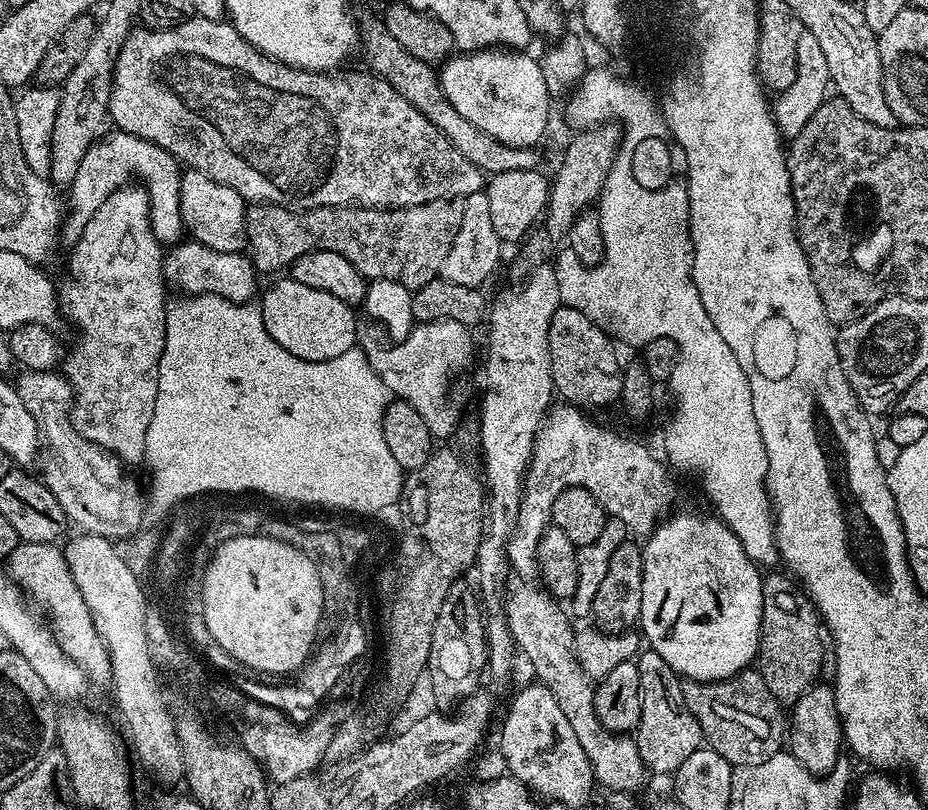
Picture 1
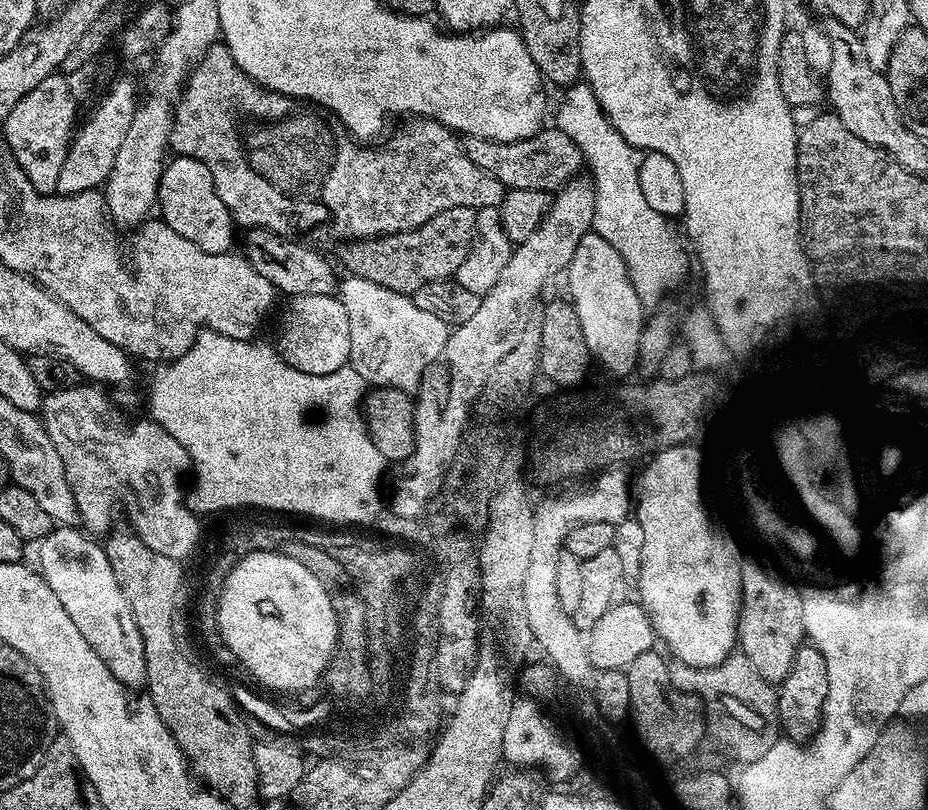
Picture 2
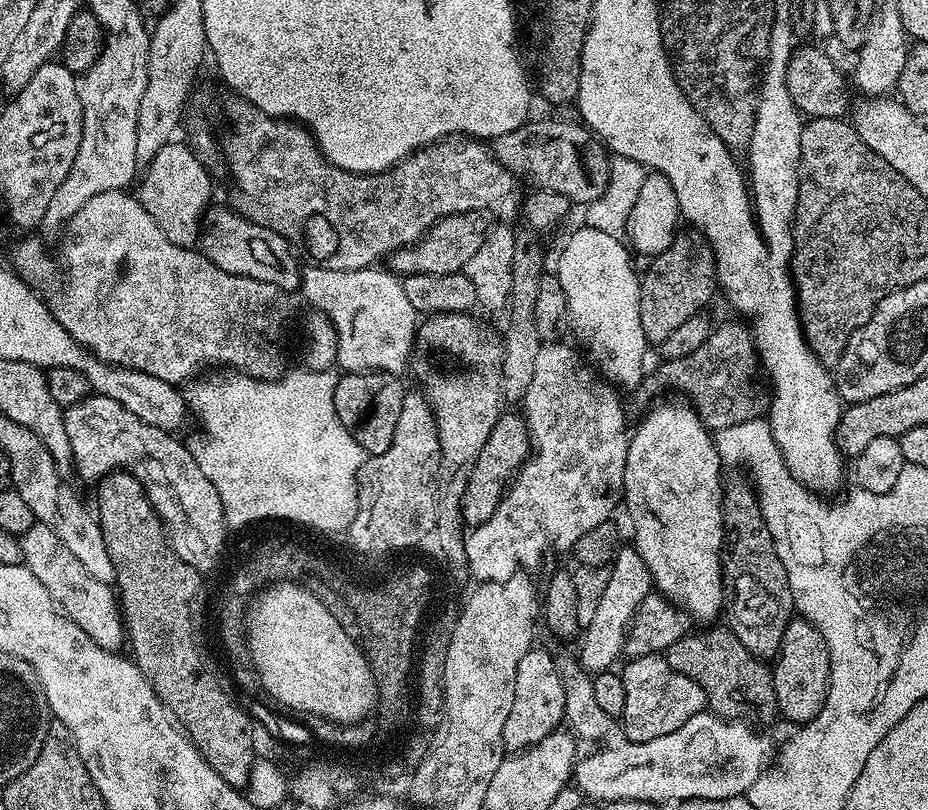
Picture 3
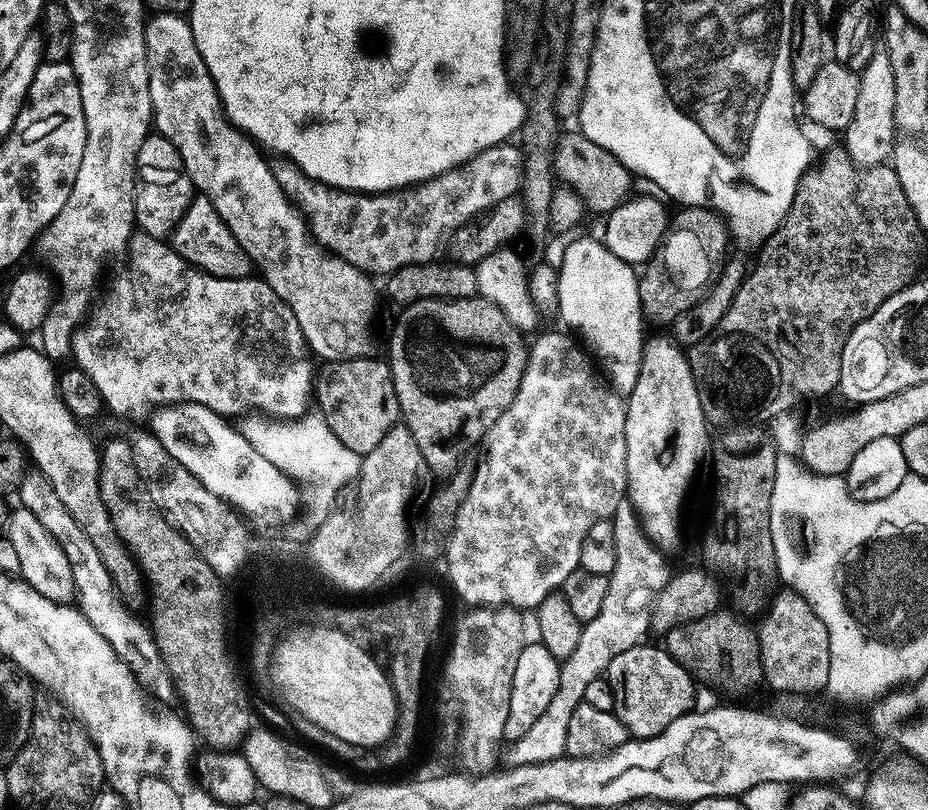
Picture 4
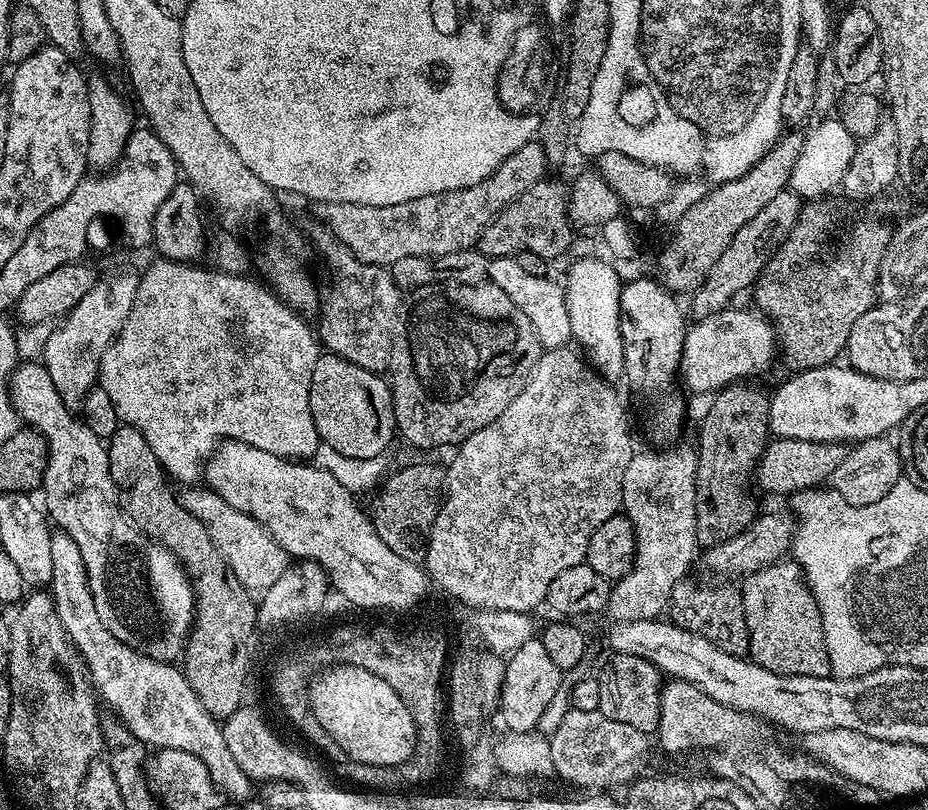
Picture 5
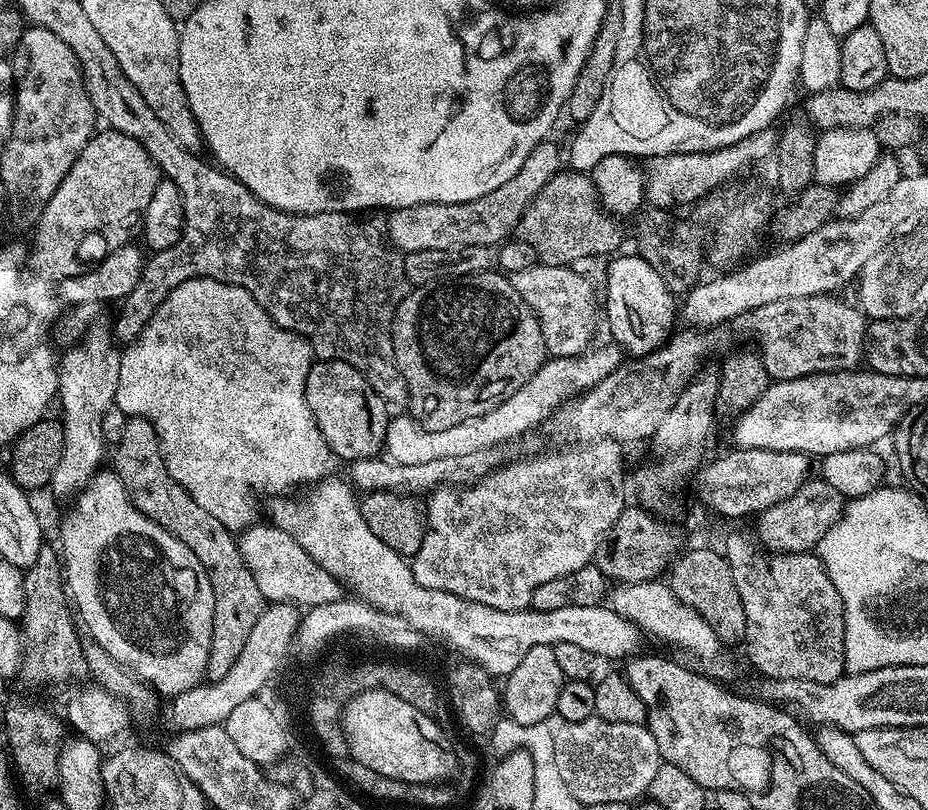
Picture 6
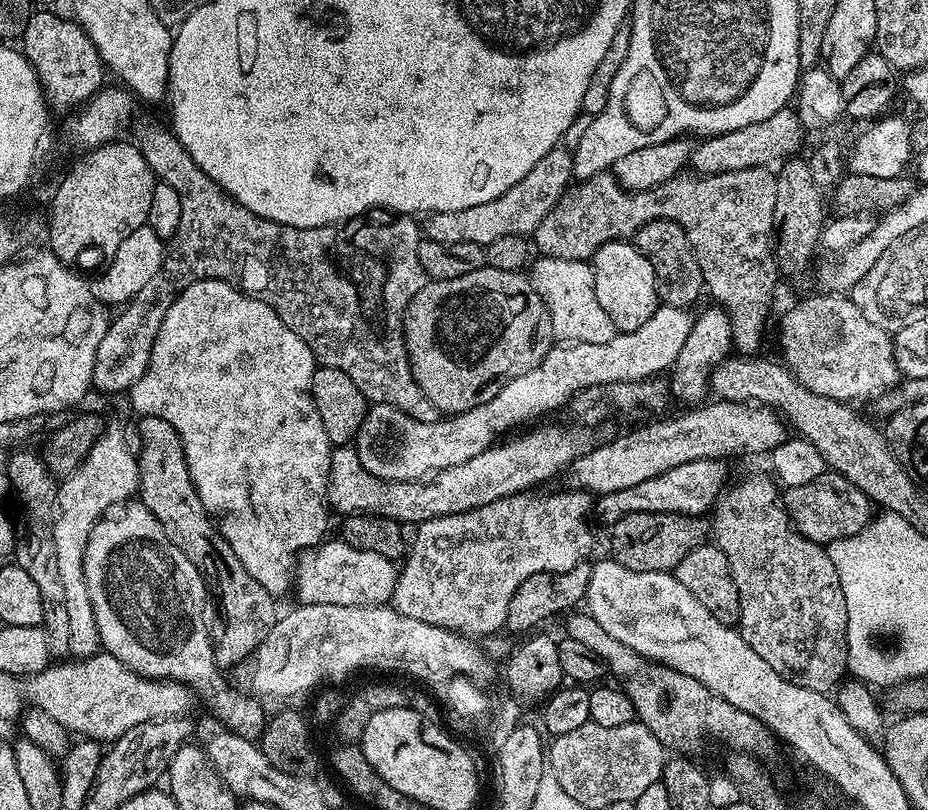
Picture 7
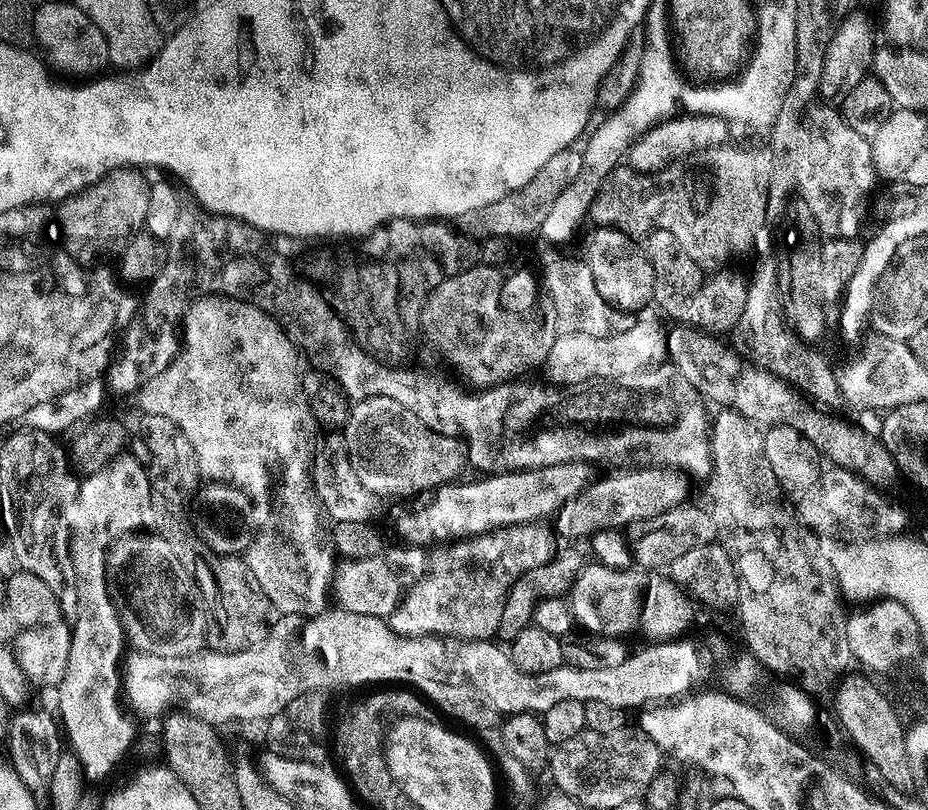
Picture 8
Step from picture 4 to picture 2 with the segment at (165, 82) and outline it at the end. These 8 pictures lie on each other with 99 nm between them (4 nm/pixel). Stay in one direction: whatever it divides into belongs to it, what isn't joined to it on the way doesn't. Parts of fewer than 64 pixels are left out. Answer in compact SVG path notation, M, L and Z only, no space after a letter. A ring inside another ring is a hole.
M345 275L338 284L339 300L350 320L348 364L364 379L365 385L397 388L412 394L429 371L432 360L432 336L447 337L449 325L440 316L422 310L411 295L386 290L366 278Z

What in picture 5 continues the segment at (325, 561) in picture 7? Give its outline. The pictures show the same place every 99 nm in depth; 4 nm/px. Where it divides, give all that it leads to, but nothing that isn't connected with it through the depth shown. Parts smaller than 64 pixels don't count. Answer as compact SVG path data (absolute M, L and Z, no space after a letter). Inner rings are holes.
M188 486L183 491L182 502L186 510L190 510L190 514L194 514L194 518L198 518L202 526L206 526L214 546L218 546L222 558L244 588L256 594L263 593L265 588L274 586L274 582L278 582L278 578L282 578L289 571L288 553L253 516L242 514L242 510L234 510L234 506L230 506L207 486Z

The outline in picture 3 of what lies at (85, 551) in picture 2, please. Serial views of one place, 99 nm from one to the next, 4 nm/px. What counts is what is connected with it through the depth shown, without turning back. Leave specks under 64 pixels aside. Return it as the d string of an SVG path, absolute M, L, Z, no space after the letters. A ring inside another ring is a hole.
M37 523L20 541L23 563L46 586L52 599L62 609L64 615L74 621L98 646L108 652L119 653L126 644L126 625L118 603L118 596L107 583L91 577L78 560L59 540L58 534L41 523Z

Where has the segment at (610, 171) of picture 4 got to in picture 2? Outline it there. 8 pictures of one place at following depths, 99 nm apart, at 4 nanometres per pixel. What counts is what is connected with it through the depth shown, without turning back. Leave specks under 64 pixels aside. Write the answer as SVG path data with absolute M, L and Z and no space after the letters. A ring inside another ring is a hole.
M555 126L541 127L530 138L522 138L514 142L498 142L481 136L467 136L462 140L464 153L470 158L470 162L482 166L486 174L490 174L496 180L504 183L505 189L514 188L532 189L539 192L551 193L560 188L577 175L582 168L580 148L566 134L562 134Z

